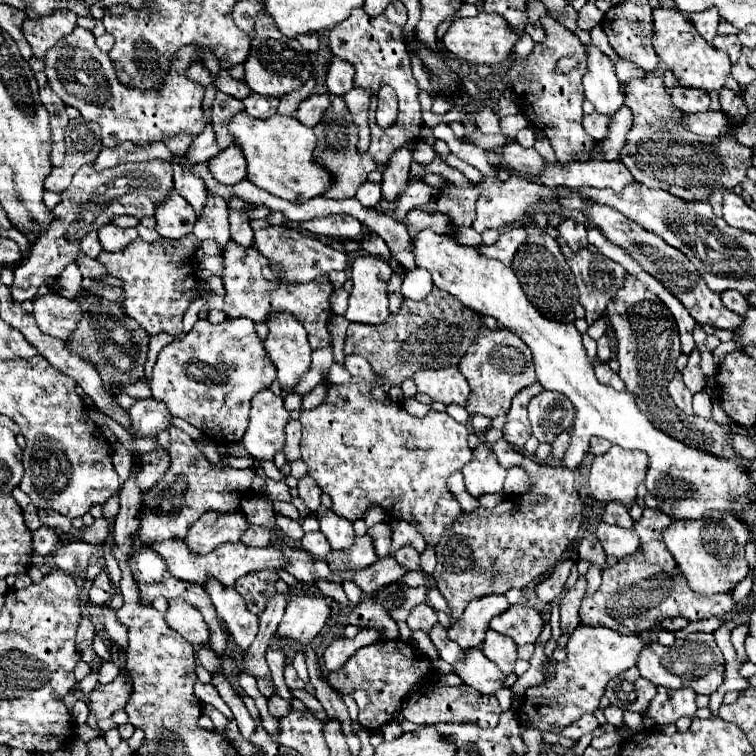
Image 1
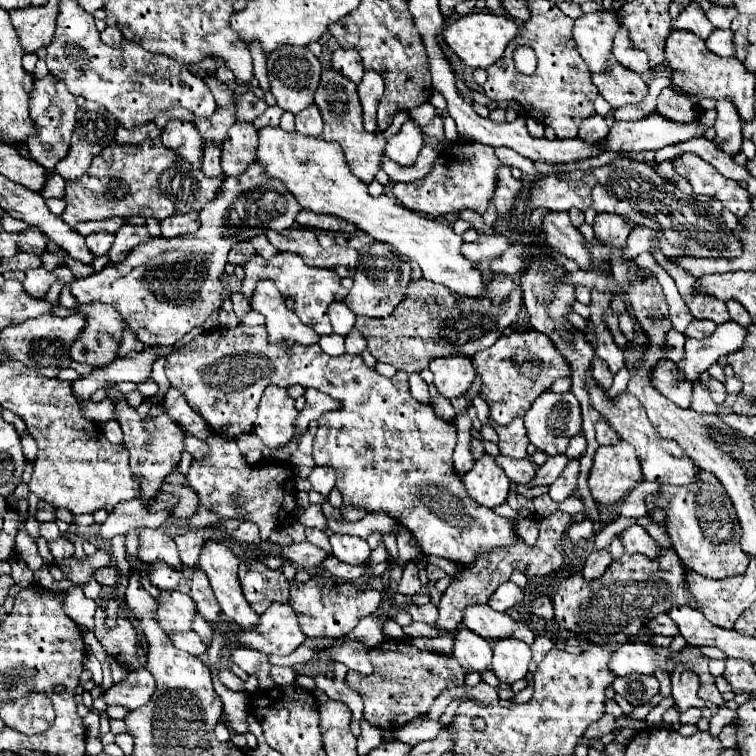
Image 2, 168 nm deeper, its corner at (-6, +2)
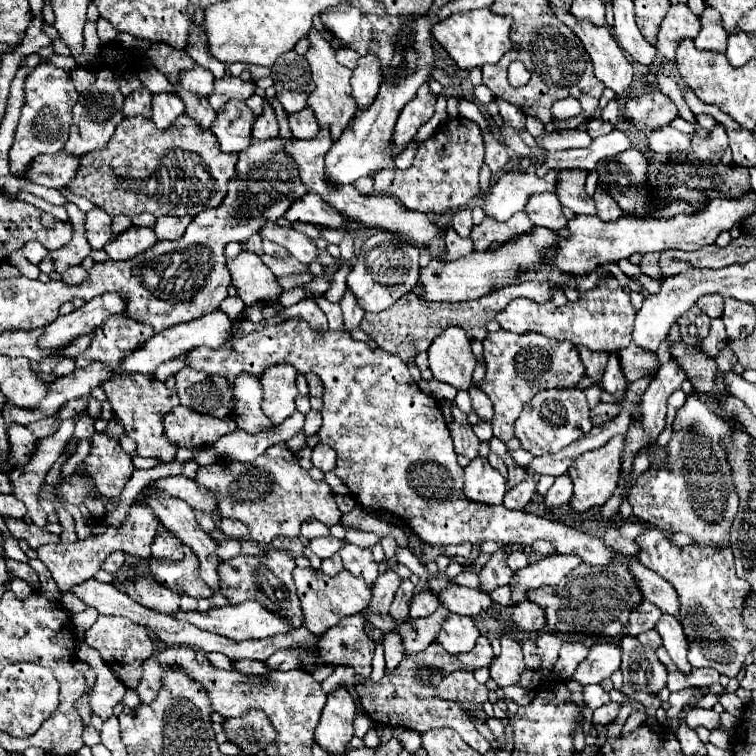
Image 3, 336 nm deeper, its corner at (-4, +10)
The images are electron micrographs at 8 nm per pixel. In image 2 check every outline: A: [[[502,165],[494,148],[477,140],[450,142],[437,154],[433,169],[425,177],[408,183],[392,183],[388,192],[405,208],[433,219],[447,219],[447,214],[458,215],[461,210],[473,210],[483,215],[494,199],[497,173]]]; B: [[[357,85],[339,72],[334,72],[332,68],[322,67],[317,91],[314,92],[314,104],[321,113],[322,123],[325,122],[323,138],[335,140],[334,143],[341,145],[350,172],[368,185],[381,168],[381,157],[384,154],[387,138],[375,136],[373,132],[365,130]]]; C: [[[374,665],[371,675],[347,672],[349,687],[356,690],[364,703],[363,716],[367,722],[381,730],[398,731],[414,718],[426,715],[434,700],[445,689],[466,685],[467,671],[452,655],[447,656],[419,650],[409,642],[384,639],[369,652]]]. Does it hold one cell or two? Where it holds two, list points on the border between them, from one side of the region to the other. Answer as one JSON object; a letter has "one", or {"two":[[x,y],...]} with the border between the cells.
{"A":"one","B":"one","C":"one"}

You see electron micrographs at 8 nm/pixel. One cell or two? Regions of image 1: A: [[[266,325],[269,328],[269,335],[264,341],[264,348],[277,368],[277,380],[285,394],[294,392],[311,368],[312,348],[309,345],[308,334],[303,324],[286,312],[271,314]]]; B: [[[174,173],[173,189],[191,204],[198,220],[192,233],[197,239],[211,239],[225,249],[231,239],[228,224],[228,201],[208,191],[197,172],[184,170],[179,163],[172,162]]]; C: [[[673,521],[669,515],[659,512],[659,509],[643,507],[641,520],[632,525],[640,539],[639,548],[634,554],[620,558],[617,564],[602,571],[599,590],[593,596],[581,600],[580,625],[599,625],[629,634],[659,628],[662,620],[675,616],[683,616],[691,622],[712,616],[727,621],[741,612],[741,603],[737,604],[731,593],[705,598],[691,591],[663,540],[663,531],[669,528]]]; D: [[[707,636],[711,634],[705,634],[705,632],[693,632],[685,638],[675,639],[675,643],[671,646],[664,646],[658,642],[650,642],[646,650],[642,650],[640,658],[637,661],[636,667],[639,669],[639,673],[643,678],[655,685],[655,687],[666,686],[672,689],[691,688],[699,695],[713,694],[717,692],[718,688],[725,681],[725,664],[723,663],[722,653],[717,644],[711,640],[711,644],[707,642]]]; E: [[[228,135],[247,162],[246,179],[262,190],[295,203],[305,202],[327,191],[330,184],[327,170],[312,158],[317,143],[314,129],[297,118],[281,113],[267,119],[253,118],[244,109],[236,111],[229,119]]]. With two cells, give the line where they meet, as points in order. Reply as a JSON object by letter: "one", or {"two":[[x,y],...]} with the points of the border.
{"A":"one","B":{"two":[[208,191],[206,203],[198,219]]},"C":"one","D":"one","E":"one"}

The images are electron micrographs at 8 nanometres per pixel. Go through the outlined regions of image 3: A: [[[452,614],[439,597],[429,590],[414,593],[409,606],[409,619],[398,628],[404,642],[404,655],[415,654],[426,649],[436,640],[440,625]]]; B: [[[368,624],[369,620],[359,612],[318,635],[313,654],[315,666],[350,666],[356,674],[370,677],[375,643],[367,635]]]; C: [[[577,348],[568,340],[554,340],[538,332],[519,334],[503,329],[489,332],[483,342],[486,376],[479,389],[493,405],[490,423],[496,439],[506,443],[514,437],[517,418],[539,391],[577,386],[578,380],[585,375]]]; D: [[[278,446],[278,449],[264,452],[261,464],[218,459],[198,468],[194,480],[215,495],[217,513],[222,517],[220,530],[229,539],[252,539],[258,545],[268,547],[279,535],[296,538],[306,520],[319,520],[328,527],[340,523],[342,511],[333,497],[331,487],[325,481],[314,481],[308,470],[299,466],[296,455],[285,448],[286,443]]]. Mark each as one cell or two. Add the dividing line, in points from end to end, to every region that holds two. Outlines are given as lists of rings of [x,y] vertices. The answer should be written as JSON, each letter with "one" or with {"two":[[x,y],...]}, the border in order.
{"A":{"two":[[440,605],[429,615],[416,618],[409,617]]},"B":"one","C":"one","D":{"two":[[222,517],[231,516],[242,521],[247,526],[250,538]]}}

